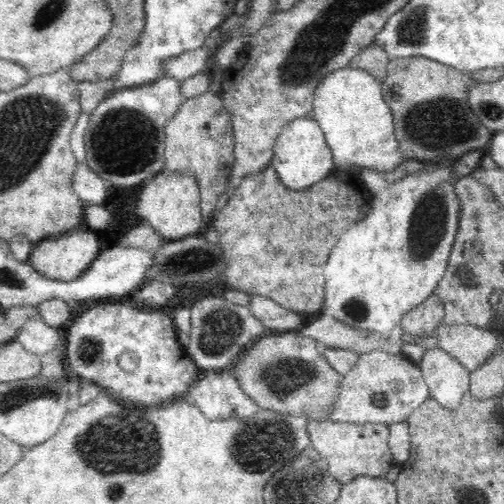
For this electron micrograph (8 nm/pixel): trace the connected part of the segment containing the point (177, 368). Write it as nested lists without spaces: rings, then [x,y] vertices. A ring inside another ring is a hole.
[[[100,304],[88,308],[82,316],[76,317],[69,327],[67,338],[63,338],[63,346],[67,365],[72,366],[72,370],[78,374],[77,378],[80,376],[80,380],[84,378],[86,382],[97,384],[101,390],[110,391],[112,398],[118,402],[130,402],[138,406],[148,404],[151,408],[156,408],[164,402],[184,398],[184,394],[196,382],[200,372],[199,366],[180,345],[172,316],[162,312],[142,312],[136,308],[128,308],[124,304]],[[129,350],[138,356],[137,367],[131,373],[124,371],[118,365],[120,355]]]

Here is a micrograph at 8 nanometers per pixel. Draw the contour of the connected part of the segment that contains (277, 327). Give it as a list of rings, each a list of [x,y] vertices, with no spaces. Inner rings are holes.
[[[252,295],[249,307],[254,317],[258,318],[271,332],[295,332],[305,324],[304,314],[284,308],[264,296]]]

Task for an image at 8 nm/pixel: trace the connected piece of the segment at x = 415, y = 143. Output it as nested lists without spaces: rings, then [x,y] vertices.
[[[410,56],[389,59],[381,91],[391,108],[395,137],[406,159],[427,163],[440,158],[457,160],[462,154],[478,150],[492,140],[494,132],[472,114],[468,103],[468,88],[474,84],[476,81],[470,78],[470,74],[462,74],[457,68],[430,58]]]

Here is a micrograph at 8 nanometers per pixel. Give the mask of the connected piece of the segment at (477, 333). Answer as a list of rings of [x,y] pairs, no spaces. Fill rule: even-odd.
[[[460,324],[448,327],[439,325],[434,331],[438,347],[449,353],[470,373],[486,364],[500,348],[498,334],[490,329]]]

